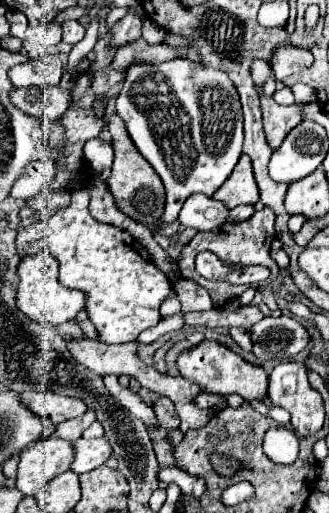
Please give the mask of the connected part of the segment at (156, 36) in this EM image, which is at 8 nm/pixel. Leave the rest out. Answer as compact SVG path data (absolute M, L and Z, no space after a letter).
M144 21L144 31L142 31L142 37L150 43L150 45L156 45L156 43L162 43L164 41L164 35L166 31L160 29L158 25L154 25L152 21Z

